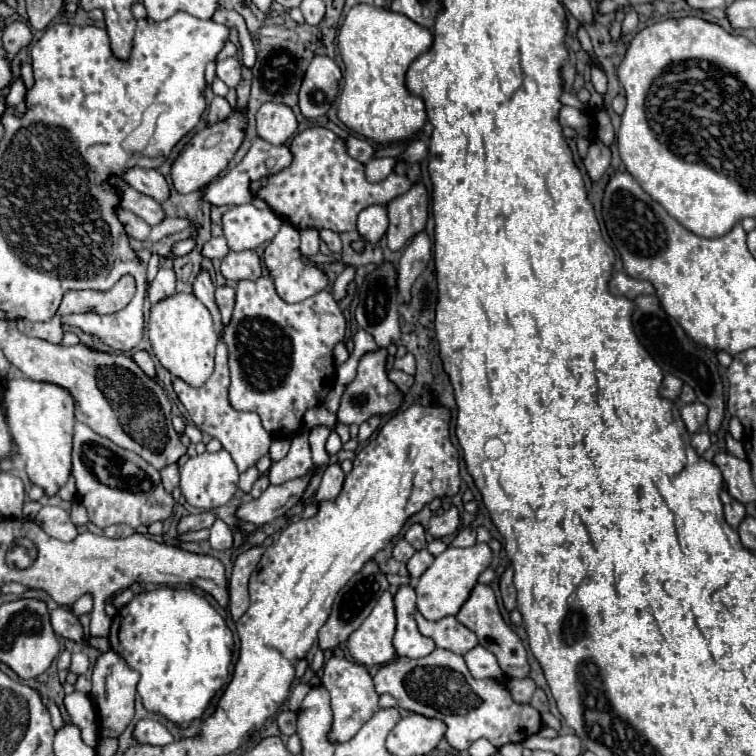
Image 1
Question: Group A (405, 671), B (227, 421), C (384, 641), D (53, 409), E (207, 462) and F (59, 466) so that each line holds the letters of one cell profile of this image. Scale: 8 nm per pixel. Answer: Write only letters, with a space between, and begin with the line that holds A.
A
B
C
D F
E

